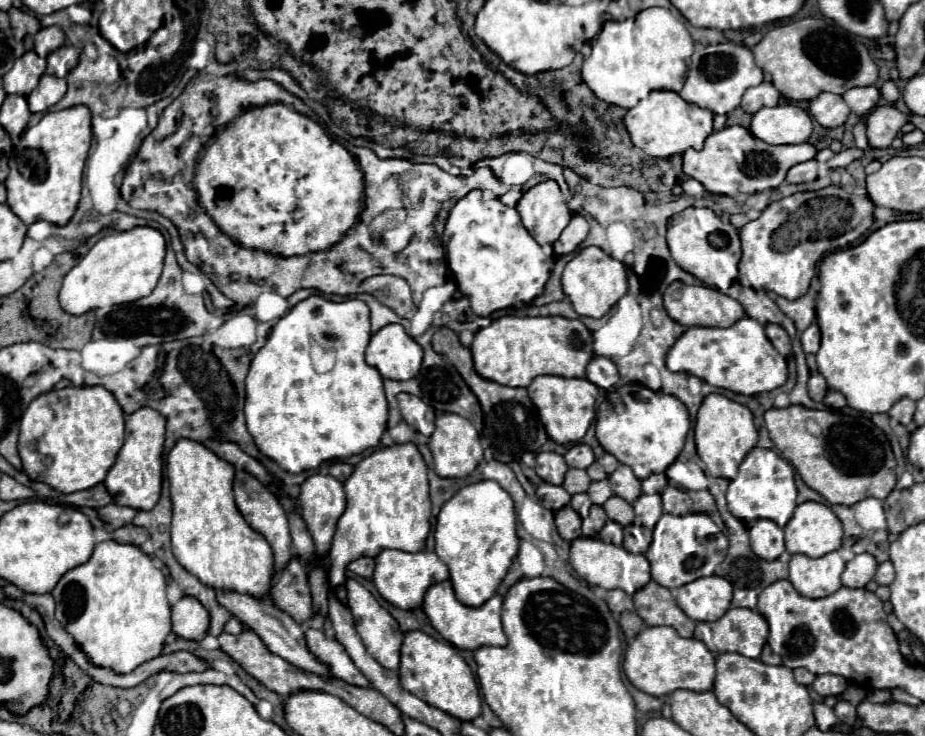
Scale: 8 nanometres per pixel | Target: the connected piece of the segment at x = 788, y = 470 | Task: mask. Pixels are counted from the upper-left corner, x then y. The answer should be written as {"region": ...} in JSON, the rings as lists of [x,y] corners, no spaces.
{"region":[[[759,447],[751,449],[751,453],[745,457],[745,461],[739,467],[737,479],[729,483],[727,505],[729,511],[745,523],[751,523],[755,519],[771,519],[779,527],[785,527],[785,523],[793,517],[793,511],[797,507],[795,471],[791,463],[779,457],[771,449],[759,449]]]}

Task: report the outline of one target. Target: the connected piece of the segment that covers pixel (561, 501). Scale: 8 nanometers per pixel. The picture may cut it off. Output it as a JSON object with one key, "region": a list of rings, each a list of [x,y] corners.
{"region":[[[541,483],[537,487],[537,497],[539,497],[541,505],[551,511],[559,511],[561,507],[565,507],[571,501],[571,495],[563,487],[557,487],[551,483]]]}

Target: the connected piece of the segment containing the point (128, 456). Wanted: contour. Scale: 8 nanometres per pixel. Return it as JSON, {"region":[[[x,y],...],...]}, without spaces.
{"region":[[[141,407],[127,417],[125,443],[105,479],[105,485],[117,505],[127,505],[145,511],[157,505],[163,483],[163,443],[165,443],[165,417],[159,411],[151,407]]]}

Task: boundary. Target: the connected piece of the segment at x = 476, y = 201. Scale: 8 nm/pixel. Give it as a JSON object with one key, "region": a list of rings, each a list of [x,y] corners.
{"region":[[[469,191],[451,209],[443,233],[443,247],[447,251],[447,261],[455,275],[457,287],[465,297],[469,297],[473,313],[481,317],[487,317],[497,309],[507,309],[517,303],[529,303],[537,295],[541,295],[556,259],[552,245],[539,245],[527,233],[515,209],[503,205],[499,199],[483,199],[481,191]]]}

